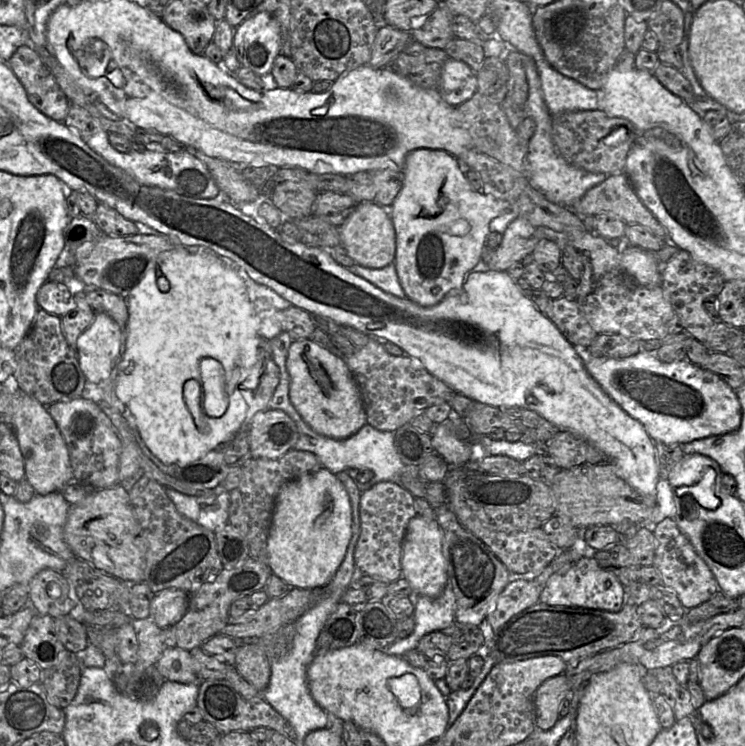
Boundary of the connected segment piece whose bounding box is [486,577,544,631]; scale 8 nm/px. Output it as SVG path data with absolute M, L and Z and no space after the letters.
M513 578L498 596L486 622L497 631L511 618L527 608L539 603L544 587L534 579Z

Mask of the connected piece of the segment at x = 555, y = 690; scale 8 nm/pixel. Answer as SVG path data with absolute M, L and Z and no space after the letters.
M564 674L545 680L534 694L536 728L551 729L559 717L559 706L571 692L571 681Z

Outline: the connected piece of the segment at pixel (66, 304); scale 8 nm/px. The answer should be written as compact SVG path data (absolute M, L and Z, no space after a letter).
M47 281L38 290L37 303L40 310L62 317L73 309L75 295L66 284Z

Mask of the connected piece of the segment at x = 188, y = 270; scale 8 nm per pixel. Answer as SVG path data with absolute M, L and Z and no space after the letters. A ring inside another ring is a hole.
M177 247L171 251L160 253L157 259L157 267L151 269L142 281L132 290L127 298L107 292L96 287L85 287L86 299L96 313L105 313L109 315L120 327L122 332L120 355L123 359L118 366L118 375L115 384L115 394L124 404L125 410L123 417L135 431L139 432L142 440L148 449L164 464L184 467L191 462L197 461L207 453L216 450L220 445L228 443L238 432L246 417L248 406L243 398L241 390L243 383L250 373L251 375L258 369L258 347L263 339L259 334L259 325L257 324L257 315L253 308L253 301L257 298L265 298L277 310L284 310L290 306L290 303L281 298L270 288L254 282L242 269L228 258L218 256L214 251L203 247ZM211 357L221 363L224 369L224 390L228 396L228 408L225 414L219 418L208 417L204 412L204 390L200 373L200 361L203 358Z

